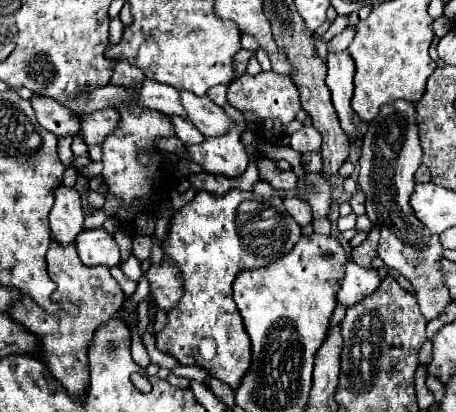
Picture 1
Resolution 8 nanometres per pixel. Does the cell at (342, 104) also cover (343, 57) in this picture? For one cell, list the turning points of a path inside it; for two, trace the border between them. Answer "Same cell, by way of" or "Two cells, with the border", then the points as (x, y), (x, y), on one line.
Same cell, by way of (340, 102)

